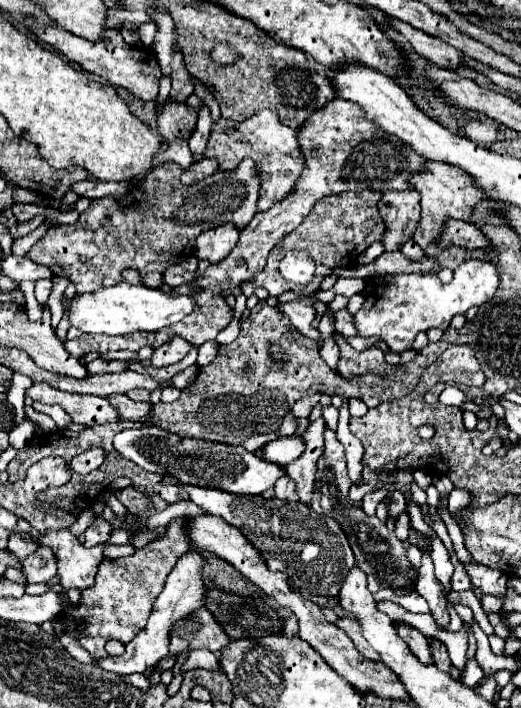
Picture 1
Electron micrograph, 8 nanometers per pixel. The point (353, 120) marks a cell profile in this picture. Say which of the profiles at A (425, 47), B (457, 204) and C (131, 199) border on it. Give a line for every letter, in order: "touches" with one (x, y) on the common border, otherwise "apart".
A: apart
B: touches (415, 171)
C: touches (249, 221)

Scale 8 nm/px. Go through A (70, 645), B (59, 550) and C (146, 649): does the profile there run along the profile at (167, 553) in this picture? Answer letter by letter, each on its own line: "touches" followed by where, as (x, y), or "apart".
A: touches (80, 645)
B: touches (95, 575)
C: touches (157, 596)

